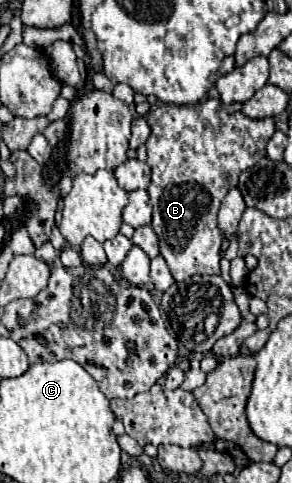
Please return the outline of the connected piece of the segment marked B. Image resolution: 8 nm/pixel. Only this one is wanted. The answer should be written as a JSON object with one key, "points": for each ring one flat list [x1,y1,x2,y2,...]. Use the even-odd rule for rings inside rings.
{"points":[[205,99,205,101,197,103,197,105,161,105,161,107,153,109,153,111,149,111,145,115,145,119,147,119,149,127,151,127,151,135,149,135,147,143,145,143,145,147,147,147,147,161,145,163,151,167,151,183,147,187,147,193,149,193,151,205,153,205,153,223,151,223,151,227,153,227,153,231,159,237,161,257,167,261,167,265,169,265,171,275,173,275,175,281,185,281,187,277,193,277,193,275,219,275,221,273,219,271,219,259,221,259,219,253,221,253,221,245,223,245,223,235,221,235,221,231,217,227,217,211,219,211,219,205,221,205,223,197,227,195,227,191,231,187,237,187,237,179,239,179,241,171,253,167,257,163,257,159,263,159,265,157,265,145,271,139,271,135,275,133,275,123,273,123,271,117,267,117,267,119,249,119,243,113,229,115,221,107,221,103,217,99]]}

